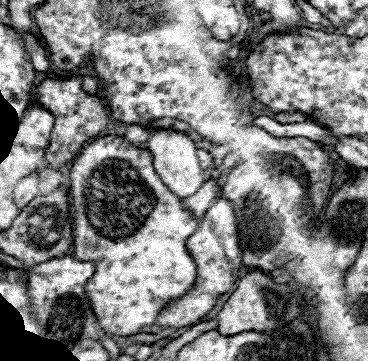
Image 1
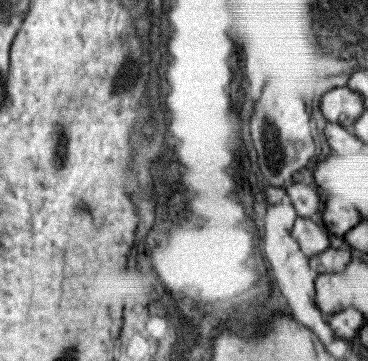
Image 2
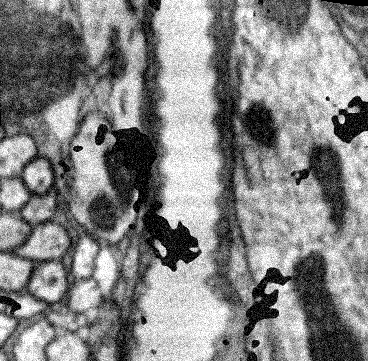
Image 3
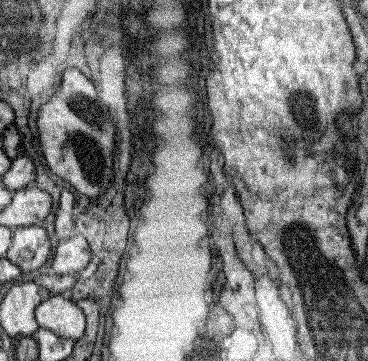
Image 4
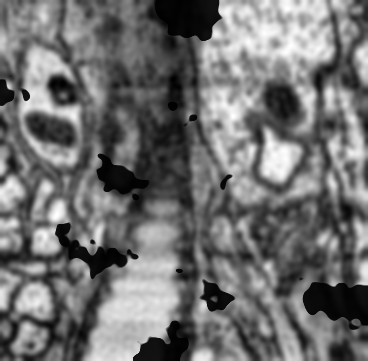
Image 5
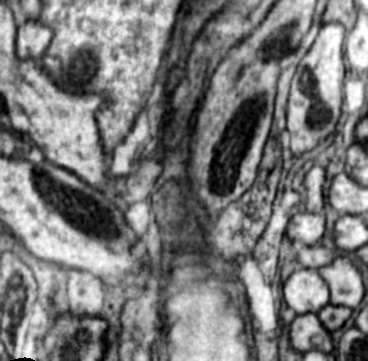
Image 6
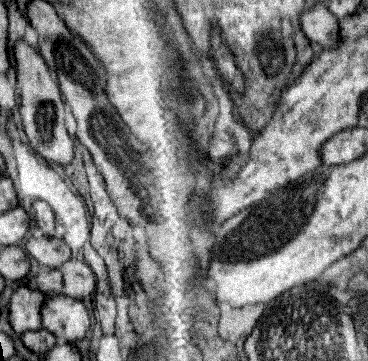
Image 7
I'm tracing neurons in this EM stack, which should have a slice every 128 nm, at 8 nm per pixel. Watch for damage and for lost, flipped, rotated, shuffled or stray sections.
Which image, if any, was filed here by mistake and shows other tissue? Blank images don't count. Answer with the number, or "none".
1

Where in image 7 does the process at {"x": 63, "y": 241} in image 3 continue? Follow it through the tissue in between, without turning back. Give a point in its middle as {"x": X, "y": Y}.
{"x": 7, "y": 229}

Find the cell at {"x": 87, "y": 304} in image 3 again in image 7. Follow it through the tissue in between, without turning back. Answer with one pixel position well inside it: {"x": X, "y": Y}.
{"x": 51, "y": 252}

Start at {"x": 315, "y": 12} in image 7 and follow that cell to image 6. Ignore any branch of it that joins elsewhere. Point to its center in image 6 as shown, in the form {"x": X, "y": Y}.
{"x": 32, "y": 37}

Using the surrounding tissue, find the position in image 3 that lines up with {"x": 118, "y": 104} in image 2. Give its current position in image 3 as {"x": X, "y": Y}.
{"x": 273, "y": 161}

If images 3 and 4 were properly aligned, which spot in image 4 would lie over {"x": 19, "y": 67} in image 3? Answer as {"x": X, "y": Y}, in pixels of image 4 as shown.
{"x": 2, "y": 36}

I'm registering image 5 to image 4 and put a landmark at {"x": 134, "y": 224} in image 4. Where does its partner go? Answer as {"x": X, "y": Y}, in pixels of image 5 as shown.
{"x": 119, "y": 222}

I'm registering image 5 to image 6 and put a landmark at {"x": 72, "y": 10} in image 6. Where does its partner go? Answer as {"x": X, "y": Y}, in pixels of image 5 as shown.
{"x": 289, "y": 34}

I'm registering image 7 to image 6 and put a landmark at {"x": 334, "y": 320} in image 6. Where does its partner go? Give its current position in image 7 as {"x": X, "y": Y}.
{"x": 43, "y": 353}

